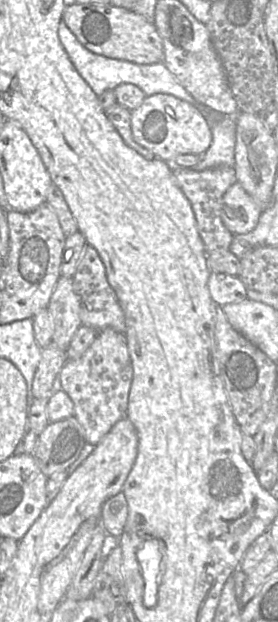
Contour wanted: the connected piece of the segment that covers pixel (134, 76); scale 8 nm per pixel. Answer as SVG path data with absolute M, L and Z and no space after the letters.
M61 21L59 25L58 36L74 67L97 96L100 96L106 90L114 90L121 84L134 84L139 87L146 96L160 93L173 95L194 105L200 112L204 112L204 107L207 107L199 103L190 93L188 93L163 62L151 65L141 65L95 54L79 42L77 37L63 21Z

